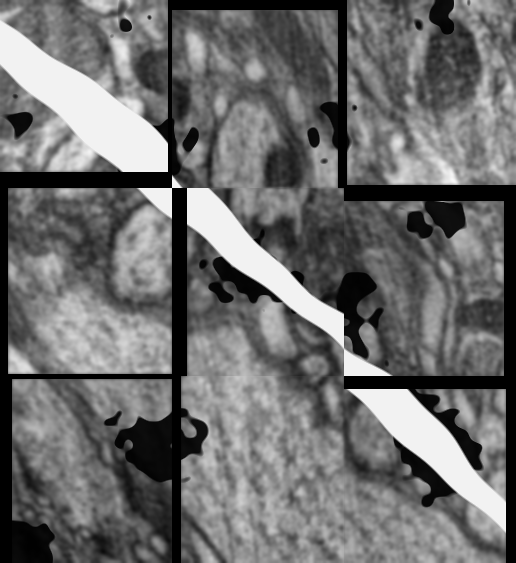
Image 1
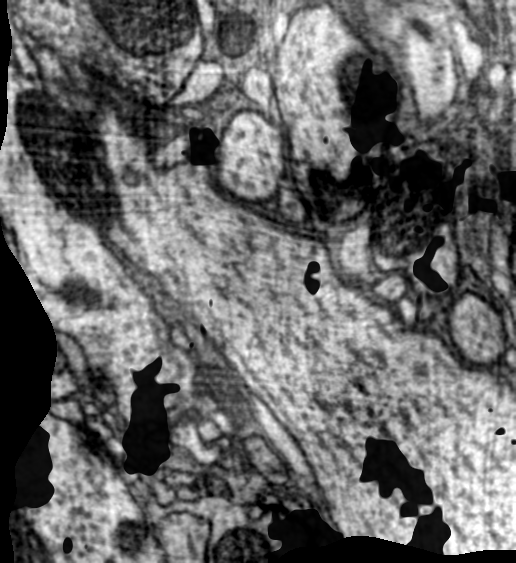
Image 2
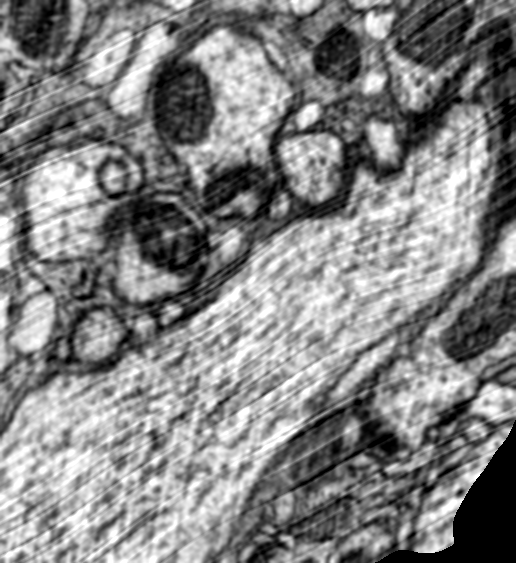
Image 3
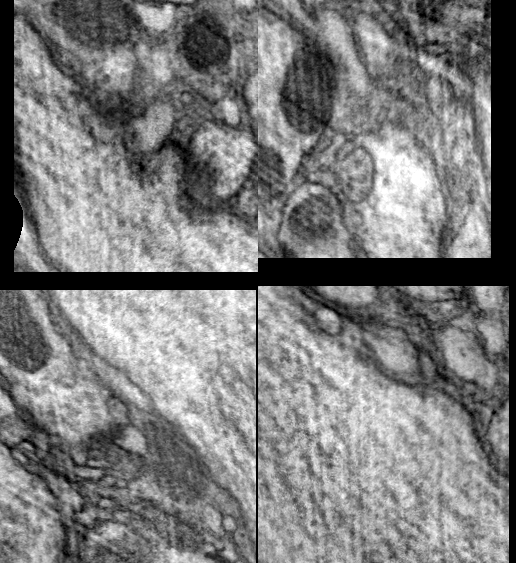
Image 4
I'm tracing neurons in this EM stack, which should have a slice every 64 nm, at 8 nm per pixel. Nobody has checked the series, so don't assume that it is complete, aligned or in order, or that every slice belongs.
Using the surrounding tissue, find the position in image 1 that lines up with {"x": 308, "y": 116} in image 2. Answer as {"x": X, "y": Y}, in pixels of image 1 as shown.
{"x": 235, "y": 185}

